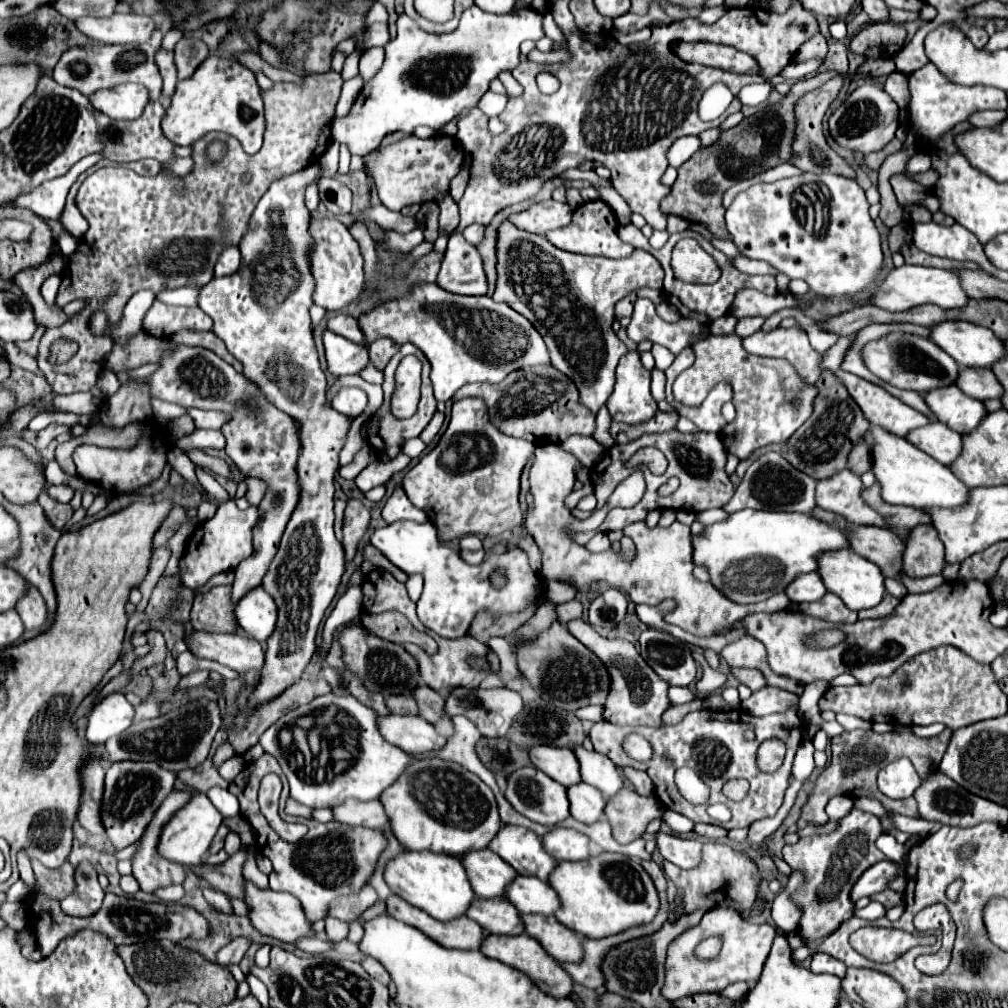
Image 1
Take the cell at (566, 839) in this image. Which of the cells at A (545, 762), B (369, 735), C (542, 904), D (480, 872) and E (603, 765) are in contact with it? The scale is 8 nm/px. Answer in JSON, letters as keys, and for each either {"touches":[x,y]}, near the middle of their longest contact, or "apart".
{"A":"apart","B":"apart","C":"apart","D":"apart","E":"apart"}

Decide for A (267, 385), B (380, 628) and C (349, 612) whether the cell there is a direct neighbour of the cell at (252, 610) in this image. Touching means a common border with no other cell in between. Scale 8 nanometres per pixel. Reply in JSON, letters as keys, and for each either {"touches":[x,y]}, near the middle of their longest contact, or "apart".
{"A":{"touches":[276,606]},"B":"apart","C":"apart"}

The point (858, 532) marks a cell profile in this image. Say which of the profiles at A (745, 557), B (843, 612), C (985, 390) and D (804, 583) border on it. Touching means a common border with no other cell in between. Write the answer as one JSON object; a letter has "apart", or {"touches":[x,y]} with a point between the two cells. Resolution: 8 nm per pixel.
{"A":{"touches":[833,523]},"B":"apart","C":"apart","D":"apart"}

